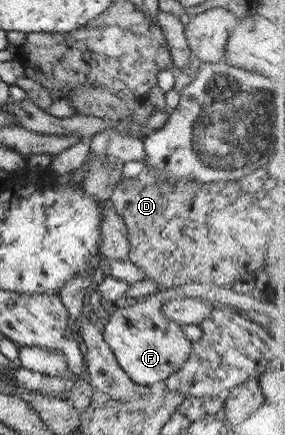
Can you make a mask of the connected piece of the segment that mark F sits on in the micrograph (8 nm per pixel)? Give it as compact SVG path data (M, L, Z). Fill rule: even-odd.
M154 299L135 300L125 303L122 308L106 320L101 337L115 357L122 371L137 384L150 386L156 381L164 381L182 367L189 356L191 343L186 339L183 327L168 320L160 307L162 302Z

